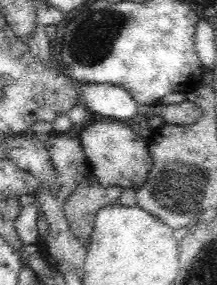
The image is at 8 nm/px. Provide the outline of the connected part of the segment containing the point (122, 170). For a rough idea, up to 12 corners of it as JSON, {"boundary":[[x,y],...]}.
{"boundary":[[121,123],[78,134],[103,187],[137,189],[152,166],[148,141]]}

